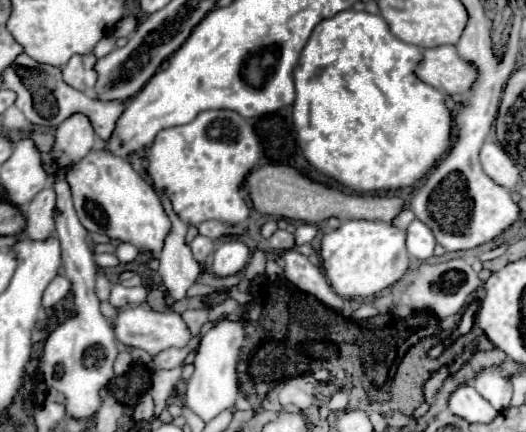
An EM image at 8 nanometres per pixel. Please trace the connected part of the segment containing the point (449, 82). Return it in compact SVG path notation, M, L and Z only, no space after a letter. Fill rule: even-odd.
M441 45L423 51L421 63L415 67L417 79L443 91L445 95L465 95L475 83L475 67L457 55L453 45Z

